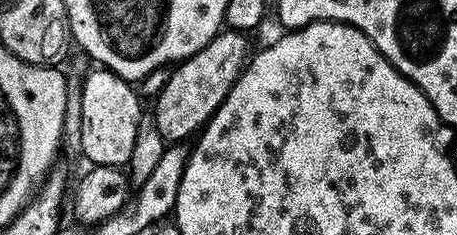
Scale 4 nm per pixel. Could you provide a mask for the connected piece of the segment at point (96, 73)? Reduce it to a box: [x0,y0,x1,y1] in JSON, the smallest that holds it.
[80,68,142,167]

